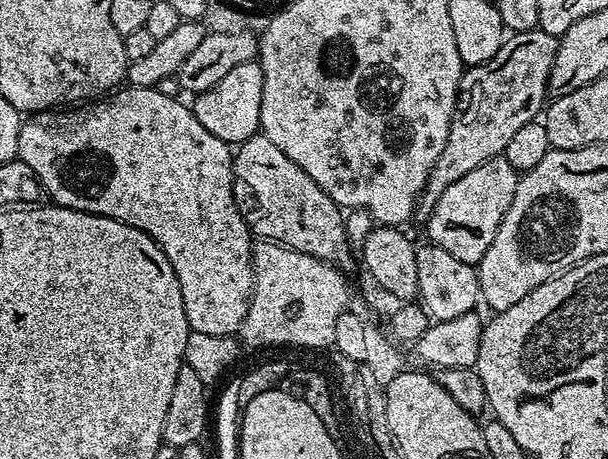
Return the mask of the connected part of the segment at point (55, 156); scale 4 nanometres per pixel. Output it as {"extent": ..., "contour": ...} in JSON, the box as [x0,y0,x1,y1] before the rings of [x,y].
{"extent":[18,85,254,336],"contour":[[[127,85],[92,102],[90,107],[91,111],[79,111],[83,109],[40,111],[24,118],[19,138],[18,158],[25,165],[29,165],[29,169],[33,169],[33,173],[39,179],[40,188],[46,194],[47,191],[51,194],[50,202],[52,204],[68,207],[74,211],[93,213],[101,217],[113,217],[117,221],[128,223],[144,231],[158,245],[161,253],[165,253],[165,257],[169,257],[169,265],[173,265],[173,269],[177,273],[188,328],[197,333],[234,336],[242,322],[245,321],[246,311],[250,309],[251,293],[254,289],[254,265],[252,263],[253,236],[247,227],[247,222],[243,220],[237,209],[235,195],[231,191],[231,185],[235,181],[232,148],[225,141],[221,141],[221,137],[213,137],[213,133],[209,133],[209,129],[205,129],[205,125],[201,125],[201,121],[197,121],[194,110],[188,104],[186,107],[181,100],[166,95],[159,87]]]}

